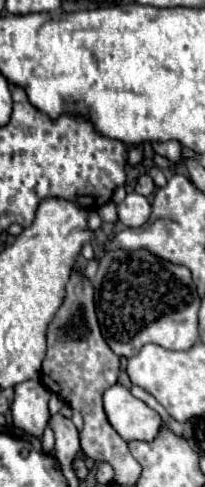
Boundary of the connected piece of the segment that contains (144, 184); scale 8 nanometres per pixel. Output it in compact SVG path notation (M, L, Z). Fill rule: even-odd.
M140 175L138 177L138 183L136 183L136 193L140 193L140 195L144 195L144 197L150 197L152 193L154 193L154 183L152 183L152 179L150 179L150 175Z

